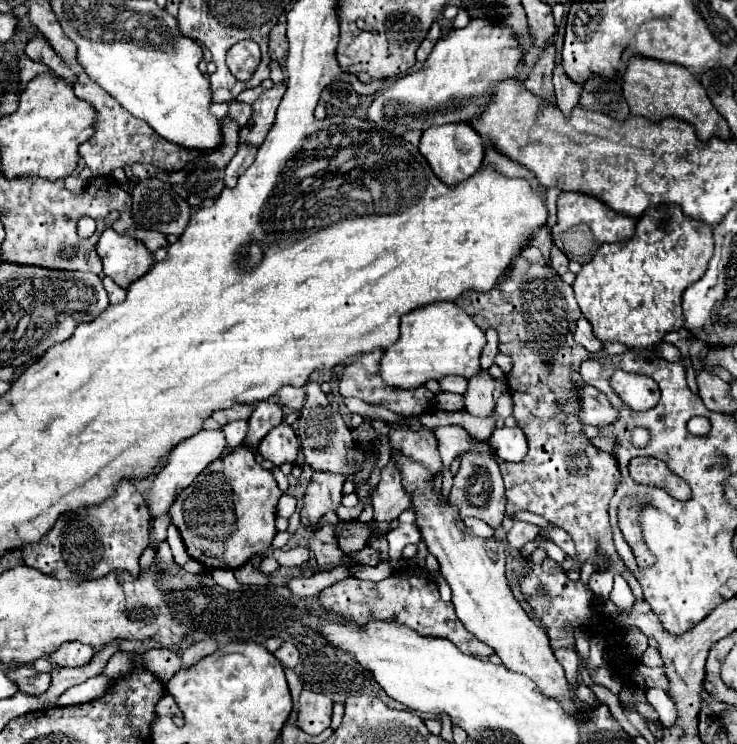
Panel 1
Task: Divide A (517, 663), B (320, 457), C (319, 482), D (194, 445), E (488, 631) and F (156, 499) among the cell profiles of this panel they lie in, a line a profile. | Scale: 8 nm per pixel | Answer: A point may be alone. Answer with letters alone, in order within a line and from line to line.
A E
B
C
D F

